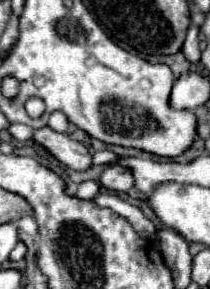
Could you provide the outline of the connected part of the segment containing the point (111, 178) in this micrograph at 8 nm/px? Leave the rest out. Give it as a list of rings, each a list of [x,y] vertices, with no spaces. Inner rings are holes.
[[[108,167],[100,175],[100,185],[110,191],[116,191],[116,193],[126,193],[134,185],[134,177],[130,177],[130,173],[126,173],[126,169]]]

